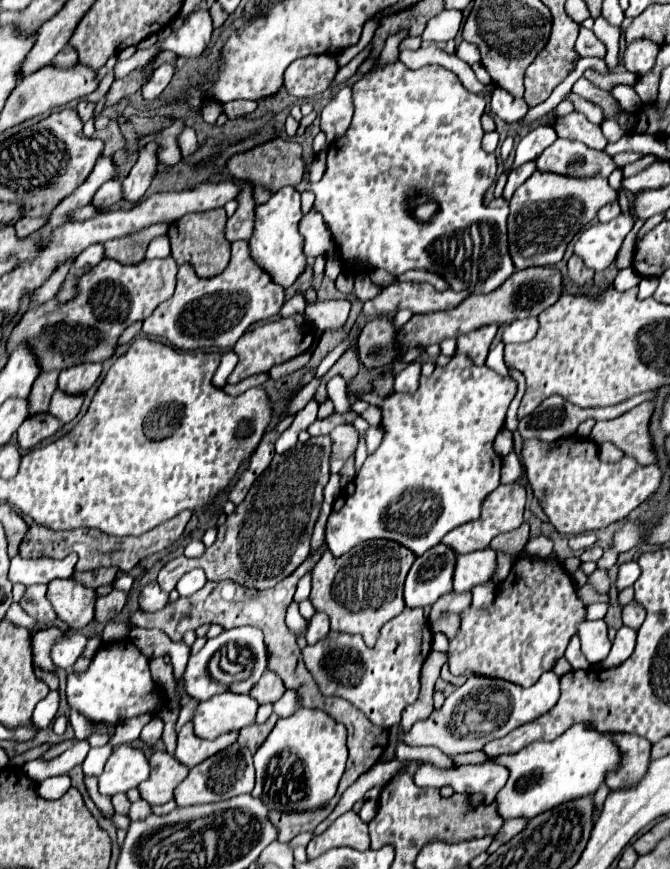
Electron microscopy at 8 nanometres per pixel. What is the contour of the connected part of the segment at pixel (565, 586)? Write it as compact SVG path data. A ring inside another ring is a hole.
M516 556L514 558L514 564L506 580L500 582L500 586L496 588L496 596L492 600L492 604L488 608L468 608L468 612L460 612L460 630L458 634L450 640L450 646L446 650L448 654L448 668L454 676L470 676L470 674L482 674L482 676L492 676L492 678L498 678L498 680L508 680L512 684L520 684L524 688L536 684L536 680L552 670L556 666L556 660L560 660L566 652L566 646L570 642L570 638L576 634L576 628L580 622L586 620L586 604L578 598L578 590L576 590L576 584L572 580L572 576L564 570L564 566L554 560L554 558L534 558L534 556Z

